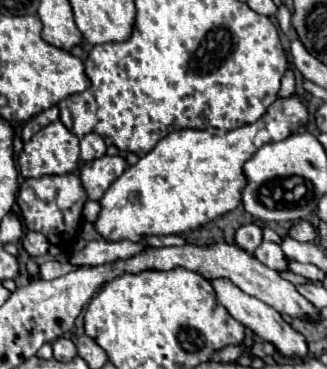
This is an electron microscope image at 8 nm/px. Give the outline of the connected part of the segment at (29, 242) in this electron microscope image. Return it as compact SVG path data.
M27 231L23 237L23 247L31 257L43 257L49 249L49 241L37 231Z

